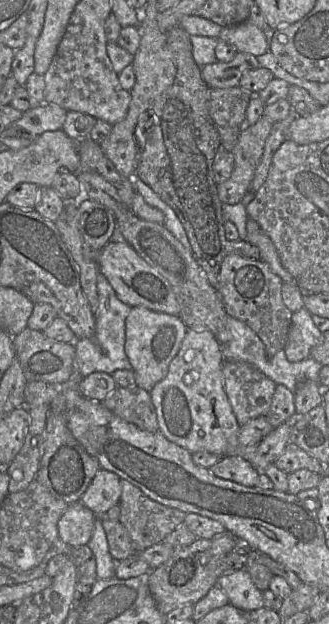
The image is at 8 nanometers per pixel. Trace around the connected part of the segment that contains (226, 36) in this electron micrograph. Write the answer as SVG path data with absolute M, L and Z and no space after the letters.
M247 20L243 23L223 27L219 38L232 45L237 52L260 56L269 51L273 29L263 31Z

